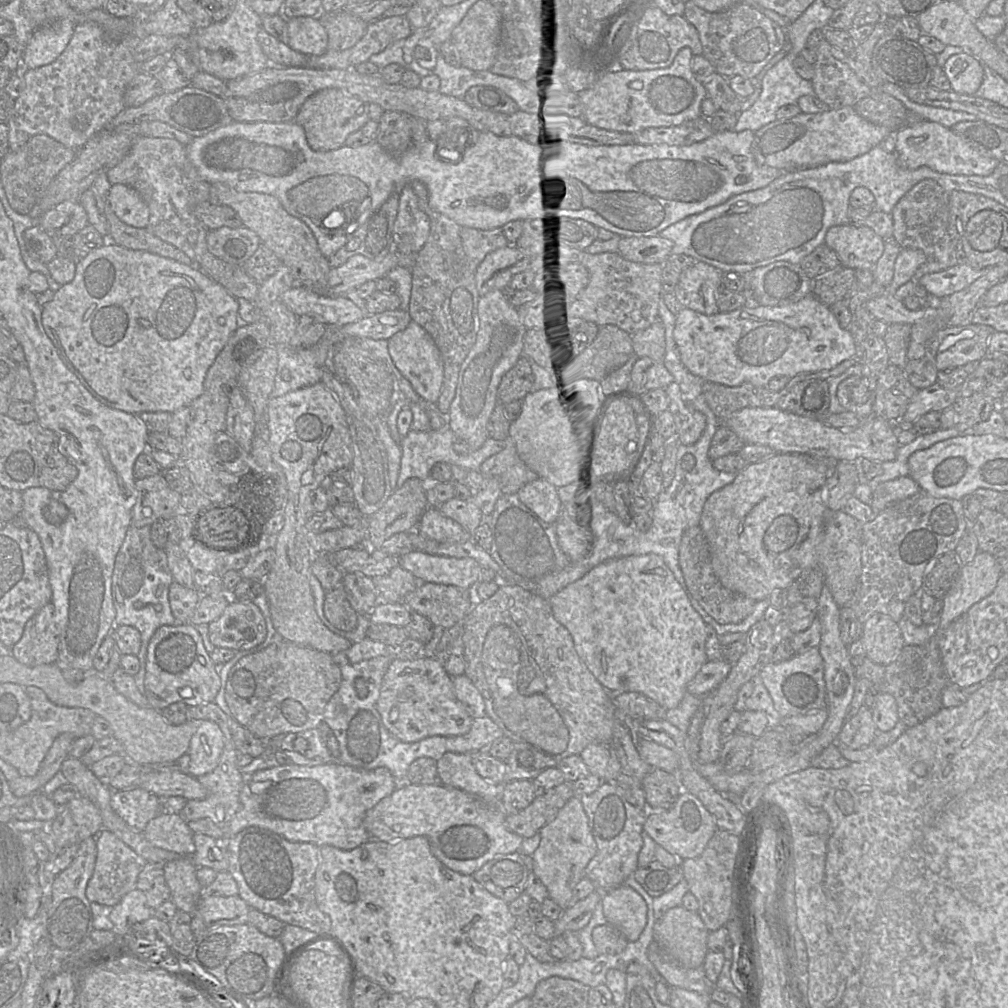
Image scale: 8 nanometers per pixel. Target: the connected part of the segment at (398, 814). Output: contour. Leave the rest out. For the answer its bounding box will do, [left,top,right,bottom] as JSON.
[363,782,523,875]

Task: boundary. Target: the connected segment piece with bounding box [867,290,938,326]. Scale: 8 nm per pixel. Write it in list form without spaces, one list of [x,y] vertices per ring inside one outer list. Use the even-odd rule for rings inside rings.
[[[891,291],[867,303],[868,311],[875,319],[889,324],[913,325],[922,319],[935,319],[938,309],[935,303],[929,303],[916,311],[907,309]]]

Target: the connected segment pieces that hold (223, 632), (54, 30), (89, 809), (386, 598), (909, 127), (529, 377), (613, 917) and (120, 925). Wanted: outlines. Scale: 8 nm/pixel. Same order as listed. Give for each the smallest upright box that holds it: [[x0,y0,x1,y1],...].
[[208,600,267,651],[22,19,75,69],[66,796,103,840],[371,564,420,602],[895,119,1000,176],[497,354,534,404],[603,885,647,942],[109,888,154,936]]

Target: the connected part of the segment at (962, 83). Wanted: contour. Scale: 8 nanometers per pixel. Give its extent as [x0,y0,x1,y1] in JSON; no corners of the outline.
[943,52,984,95]

